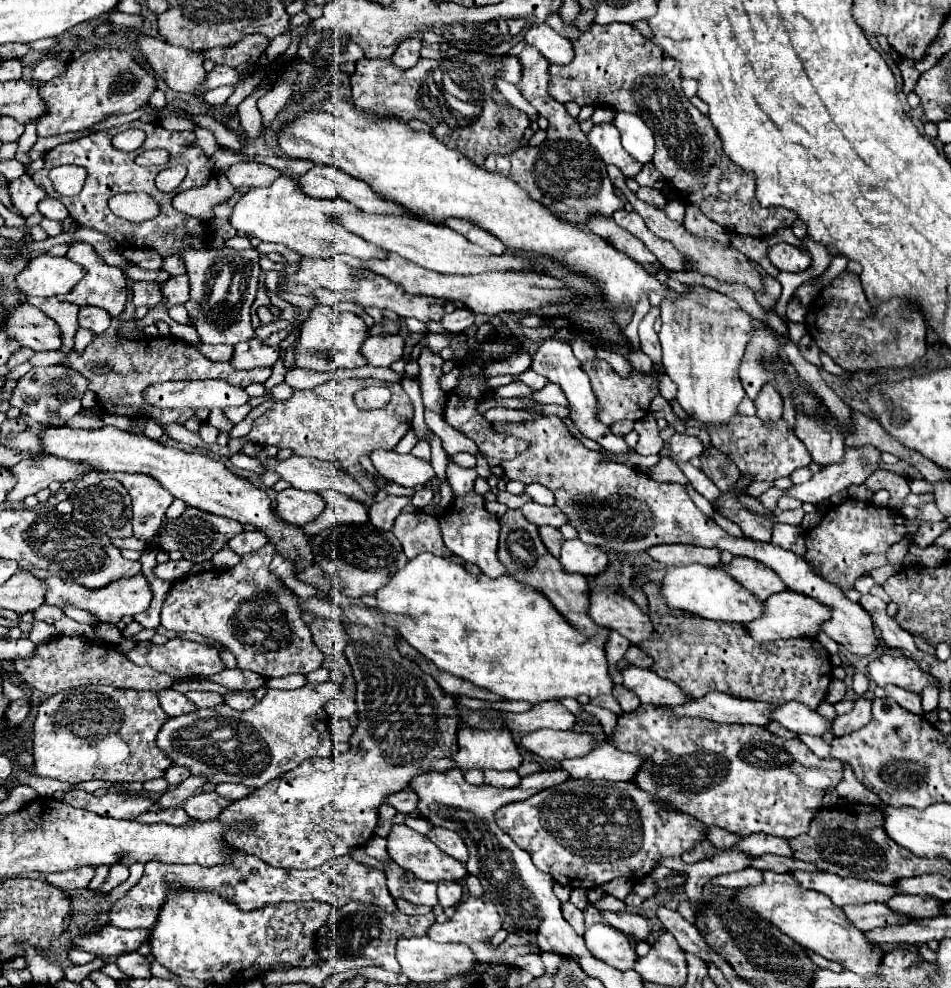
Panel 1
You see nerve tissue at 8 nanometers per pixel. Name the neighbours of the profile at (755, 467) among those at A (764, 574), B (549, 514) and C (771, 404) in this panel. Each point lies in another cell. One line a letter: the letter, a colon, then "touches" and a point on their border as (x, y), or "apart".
A: apart
B: apart
C: touches (767, 421)

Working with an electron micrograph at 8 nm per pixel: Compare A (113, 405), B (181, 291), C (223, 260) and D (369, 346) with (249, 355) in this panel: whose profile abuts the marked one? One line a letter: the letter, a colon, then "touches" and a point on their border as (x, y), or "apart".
A: touches (248, 369)
B: apart
C: touches (243, 341)
D: apart

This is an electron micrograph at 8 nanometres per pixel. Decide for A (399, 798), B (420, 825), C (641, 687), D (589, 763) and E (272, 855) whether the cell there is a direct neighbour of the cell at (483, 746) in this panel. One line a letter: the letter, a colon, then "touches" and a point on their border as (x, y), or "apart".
A: apart
B: apart
C: apart
D: apart
E: touches (457, 746)

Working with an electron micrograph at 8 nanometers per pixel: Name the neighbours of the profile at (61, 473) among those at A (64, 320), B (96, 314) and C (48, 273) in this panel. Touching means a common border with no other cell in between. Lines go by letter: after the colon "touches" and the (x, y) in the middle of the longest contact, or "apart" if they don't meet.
A: apart
B: apart
C: apart

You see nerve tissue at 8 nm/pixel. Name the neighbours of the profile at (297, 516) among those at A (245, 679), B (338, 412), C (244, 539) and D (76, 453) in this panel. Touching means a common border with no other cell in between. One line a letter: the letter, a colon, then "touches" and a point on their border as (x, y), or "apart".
A: apart
B: apart
C: apart
D: touches (282, 520)

